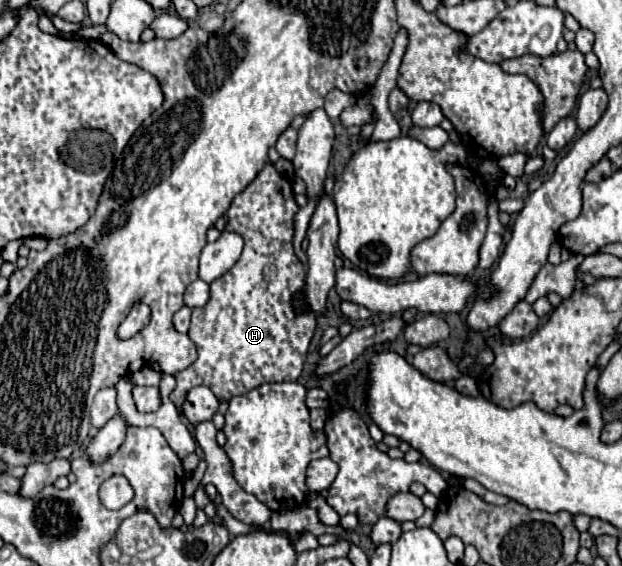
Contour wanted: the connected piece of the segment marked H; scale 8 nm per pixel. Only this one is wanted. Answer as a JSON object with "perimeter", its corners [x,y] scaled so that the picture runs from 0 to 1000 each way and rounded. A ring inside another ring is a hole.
{"perimeter":[[[429,286],[426,297],[413,307],[413,314],[381,350],[375,350],[365,371],[362,406],[384,413],[394,435],[378,470],[362,488],[339,498],[336,534],[326,544],[309,548],[302,594],[317,611],[320,633],[301,650],[301,664],[281,664],[285,678],[272,703],[285,717],[288,731],[294,728],[291,717],[297,710],[301,693],[314,682],[333,682],[352,710],[368,710],[375,700],[397,696],[400,689],[426,675],[474,675],[484,664],[497,604],[506,587],[506,555],[477,555],[468,544],[471,519],[481,516],[490,502],[490,470],[471,442],[471,392],[477,375],[481,364],[474,357],[468,322],[455,307],[449,307],[436,286]]]}

